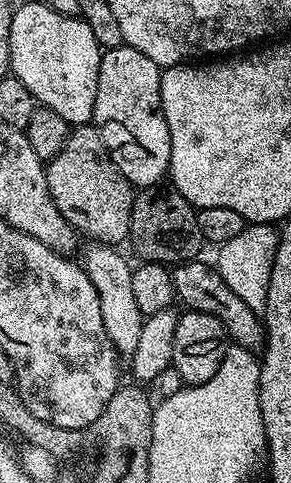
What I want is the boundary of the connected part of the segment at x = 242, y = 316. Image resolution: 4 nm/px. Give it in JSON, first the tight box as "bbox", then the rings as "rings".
{"bbox":[172,259,265,351],"rings":[[[194,259],[184,262],[172,270],[173,291],[178,302],[185,304],[186,310],[194,313],[206,313],[215,315],[219,323],[223,323],[225,333],[229,336],[230,342],[235,345],[242,345],[245,349],[254,351],[260,350],[265,344],[265,326],[262,318],[227,283],[223,283],[223,275],[212,264],[209,265],[205,259]]]}

